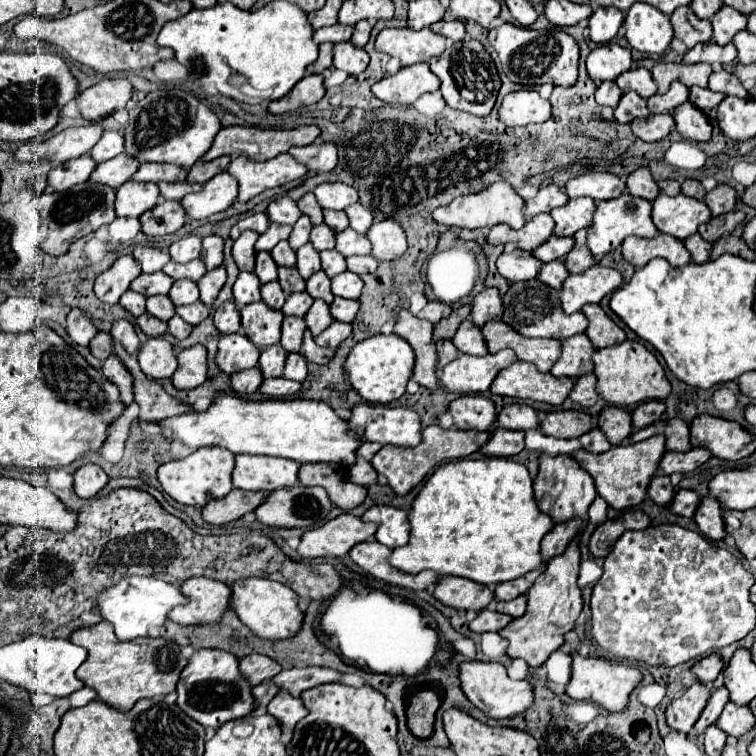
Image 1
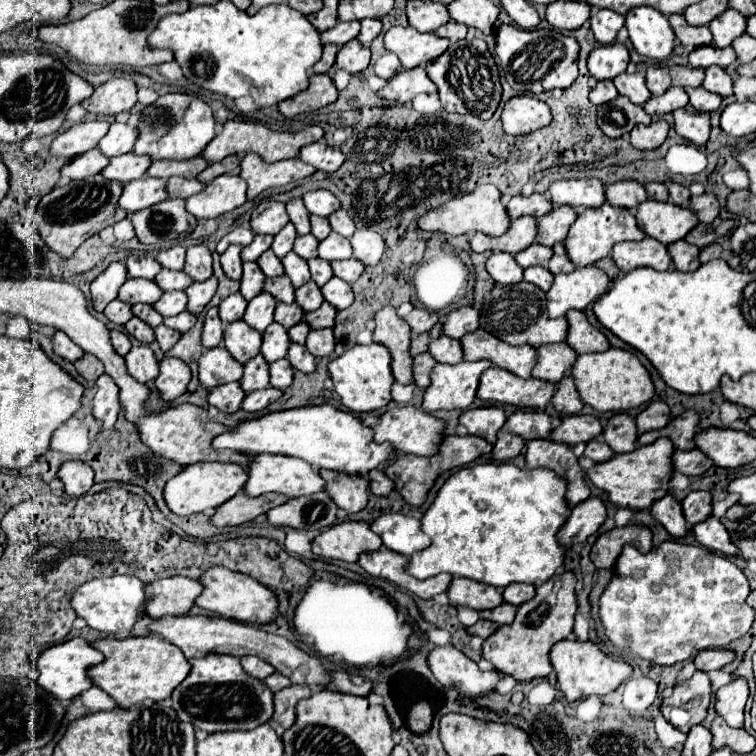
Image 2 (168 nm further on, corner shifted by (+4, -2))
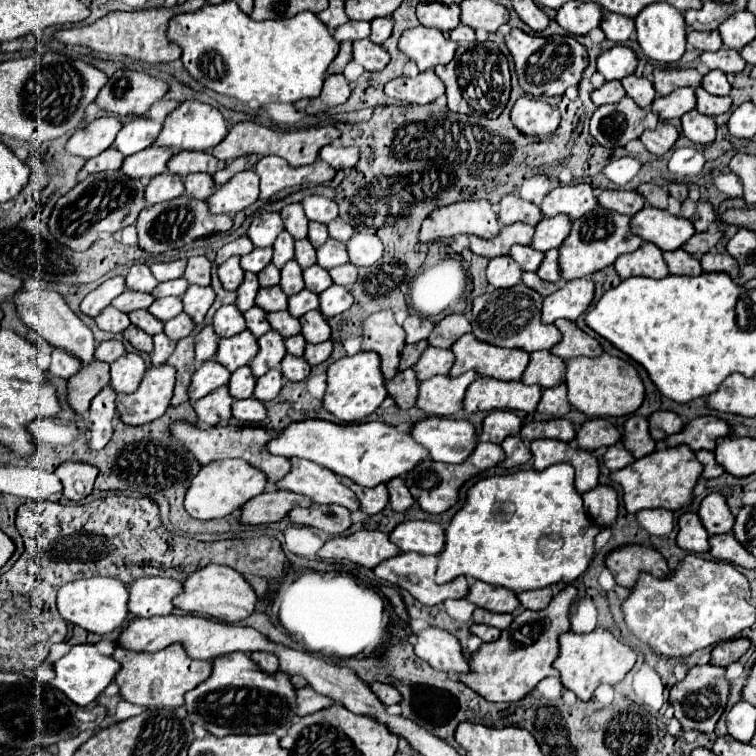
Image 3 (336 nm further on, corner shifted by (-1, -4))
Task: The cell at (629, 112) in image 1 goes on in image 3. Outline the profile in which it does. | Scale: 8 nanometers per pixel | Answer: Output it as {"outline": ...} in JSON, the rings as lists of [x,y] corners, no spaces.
{"outline":[[[628,96],[616,104],[604,104],[596,108],[590,120],[590,134],[598,144],[606,148],[626,146],[626,142],[640,138],[644,130],[654,130],[658,116],[650,108],[640,108]]]}

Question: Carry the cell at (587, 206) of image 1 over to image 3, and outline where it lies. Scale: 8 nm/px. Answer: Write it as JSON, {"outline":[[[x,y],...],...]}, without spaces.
{"outline":[[[558,214],[552,218],[542,218],[536,224],[536,234],[532,238],[532,248],[540,252],[548,252],[552,248],[560,248],[560,244],[568,238],[572,230],[572,220],[566,214]]]}

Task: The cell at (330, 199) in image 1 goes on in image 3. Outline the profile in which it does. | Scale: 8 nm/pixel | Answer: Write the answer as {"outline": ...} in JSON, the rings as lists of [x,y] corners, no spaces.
{"outline":[[[308,196],[302,200],[302,206],[308,220],[320,222],[320,224],[328,224],[338,216],[338,204],[324,196]]]}

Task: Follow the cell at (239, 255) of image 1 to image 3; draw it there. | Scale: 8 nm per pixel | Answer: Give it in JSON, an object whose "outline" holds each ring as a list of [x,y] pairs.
{"outline":[[[232,256],[224,264],[220,264],[218,276],[226,290],[236,290],[244,280],[244,270],[240,268],[240,256]]]}

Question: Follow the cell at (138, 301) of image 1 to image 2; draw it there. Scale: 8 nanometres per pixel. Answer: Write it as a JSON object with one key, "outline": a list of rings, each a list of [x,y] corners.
{"outline":[[[113,300],[113,302],[109,302],[107,308],[103,310],[103,314],[107,316],[107,320],[111,320],[111,322],[117,324],[117,326],[123,326],[123,324],[127,324],[127,320],[133,318],[133,314],[131,314],[131,306],[123,304],[121,300]]]}

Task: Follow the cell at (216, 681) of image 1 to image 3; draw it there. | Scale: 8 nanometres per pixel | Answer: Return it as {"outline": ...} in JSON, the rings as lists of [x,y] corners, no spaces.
{"outline":[[[240,652],[214,658],[212,674],[194,690],[186,692],[184,706],[192,724],[206,728],[218,738],[228,734],[274,732],[278,726],[288,726],[296,710],[290,678],[280,670],[272,676],[264,674],[248,654]]]}

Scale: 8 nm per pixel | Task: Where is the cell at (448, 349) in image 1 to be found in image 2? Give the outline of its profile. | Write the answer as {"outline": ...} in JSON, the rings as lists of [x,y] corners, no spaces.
{"outline":[[[423,352],[419,356],[413,358],[413,384],[417,388],[427,388],[429,386],[429,374],[431,374],[431,368],[435,366],[437,362],[433,360],[433,356],[429,356],[429,352]]]}

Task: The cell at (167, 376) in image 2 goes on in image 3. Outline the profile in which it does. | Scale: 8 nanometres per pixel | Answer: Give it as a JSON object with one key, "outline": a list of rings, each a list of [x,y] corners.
{"outline":[[[160,364],[160,366],[148,368],[140,388],[128,394],[118,404],[120,418],[132,426],[146,424],[160,418],[170,406],[170,400],[174,396],[174,384],[176,384],[174,366]]]}

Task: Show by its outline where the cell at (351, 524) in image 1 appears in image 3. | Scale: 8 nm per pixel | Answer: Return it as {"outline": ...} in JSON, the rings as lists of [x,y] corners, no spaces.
{"outline":[[[360,530],[350,536],[334,536],[320,550],[320,558],[350,560],[364,568],[374,568],[382,560],[396,556],[400,548],[378,530]]]}

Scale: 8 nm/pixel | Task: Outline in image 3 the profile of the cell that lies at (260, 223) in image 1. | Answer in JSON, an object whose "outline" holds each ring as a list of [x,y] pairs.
{"outline":[[[240,236],[240,238],[236,238],[234,242],[228,242],[228,244],[224,244],[224,246],[218,250],[218,254],[216,254],[216,264],[222,264],[224,260],[228,260],[228,258],[234,256],[234,254],[244,256],[244,254],[248,254],[252,248],[254,248],[252,240],[250,240],[248,236]]]}

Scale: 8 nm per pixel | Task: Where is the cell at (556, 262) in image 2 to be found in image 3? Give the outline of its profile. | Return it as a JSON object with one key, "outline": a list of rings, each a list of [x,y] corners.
{"outline":[[[550,250],[546,252],[546,258],[540,266],[540,270],[536,272],[540,278],[548,280],[548,282],[560,282],[562,274],[560,274],[560,264],[558,264],[558,250]]]}

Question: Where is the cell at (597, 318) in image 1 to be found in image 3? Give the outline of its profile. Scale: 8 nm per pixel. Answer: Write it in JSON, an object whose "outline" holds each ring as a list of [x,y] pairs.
{"outline":[[[556,320],[554,322],[558,326],[558,330],[562,332],[562,342],[552,348],[552,354],[570,360],[570,358],[578,358],[578,356],[600,356],[604,350],[598,344],[598,340],[590,334],[586,334],[584,330],[580,330],[576,326],[576,322],[572,320]]]}

